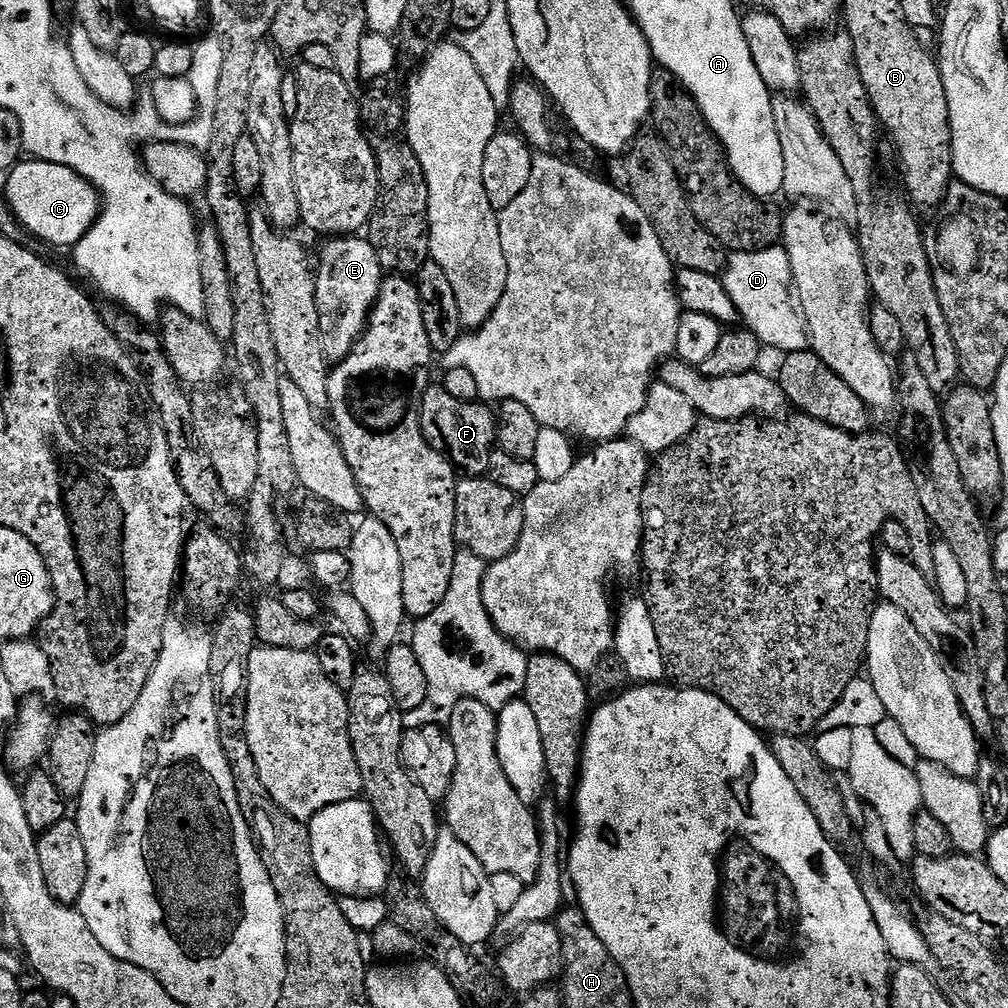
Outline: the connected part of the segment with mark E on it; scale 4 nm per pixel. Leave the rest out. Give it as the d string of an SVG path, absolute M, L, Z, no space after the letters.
M345 235L343 238L329 239L320 264L315 269L316 305L322 334L322 350L329 361L345 360L360 340L360 335L370 323L372 307L380 297L386 272L380 267L378 254L367 238L359 235Z

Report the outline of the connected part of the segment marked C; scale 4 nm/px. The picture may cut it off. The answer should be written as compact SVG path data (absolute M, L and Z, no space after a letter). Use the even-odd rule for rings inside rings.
M35 158L25 159L7 173L8 185L5 186L3 195L8 205L14 210L18 222L28 231L29 237L45 240L56 248L71 249L85 234L92 229L96 223L96 217L102 211L100 193L86 178L82 178L74 170L66 166L58 166L54 162L37 160Z

